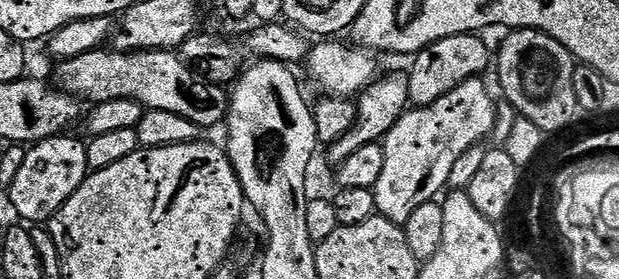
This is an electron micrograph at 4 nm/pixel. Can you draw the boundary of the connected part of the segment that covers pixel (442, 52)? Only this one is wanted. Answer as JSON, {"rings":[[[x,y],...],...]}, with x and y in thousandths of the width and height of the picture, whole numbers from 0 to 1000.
{"rings":[[[756,122],[751,129],[727,129],[712,136],[693,165],[687,165],[679,186],[669,190],[662,219],[664,251],[656,262],[659,280],[659,351],[672,387],[685,387],[706,351],[725,337],[725,323],[738,323],[745,294],[766,287],[779,276],[787,240],[795,240],[796,186],[787,176],[782,133],[774,122]]]}

